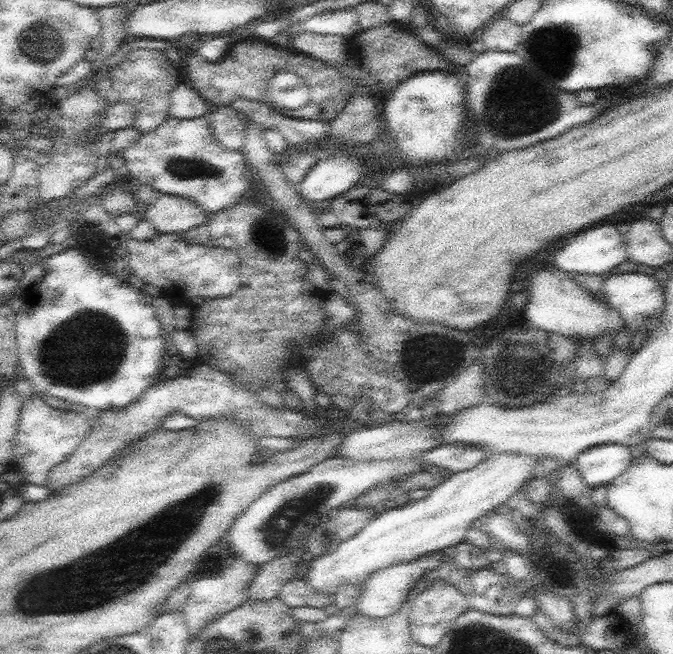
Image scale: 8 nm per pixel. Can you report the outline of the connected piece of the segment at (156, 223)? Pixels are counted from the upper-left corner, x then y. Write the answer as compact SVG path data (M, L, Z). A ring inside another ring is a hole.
M164 194L156 202L142 208L141 216L163 235L185 234L210 218L210 214L195 201L170 194Z

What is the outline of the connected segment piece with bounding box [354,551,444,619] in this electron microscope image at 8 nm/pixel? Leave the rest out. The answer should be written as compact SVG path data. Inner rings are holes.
M443 551L428 552L426 556L422 556L422 558L418 558L418 560L402 562L402 564L384 568L384 570L376 570L376 572L374 572L372 576L368 576L368 580L359 587L360 596L354 606L355 612L373 619L389 617L391 614L394 614L402 607L408 593L410 593L412 587L416 585L416 582L420 580L420 577L422 577L424 573L444 563L442 560L442 552Z

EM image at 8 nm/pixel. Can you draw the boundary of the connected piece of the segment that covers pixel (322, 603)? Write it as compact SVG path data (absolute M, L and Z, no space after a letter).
M294 578L280 589L278 598L282 598L292 609L301 606L324 608L329 604L334 604L335 596L324 596L310 587L304 579Z

